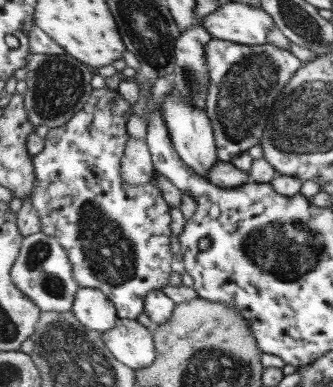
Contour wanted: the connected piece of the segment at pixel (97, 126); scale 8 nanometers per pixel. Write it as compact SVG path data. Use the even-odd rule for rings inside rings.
M107 87L93 90L91 98L86 102L84 109L80 110L65 125L50 129L45 139L45 148L38 155L34 156L36 181L30 200L40 216L43 232L58 237L64 249L67 249L73 265L76 282L79 283L80 287L101 289L115 302L120 318L136 320L142 313L145 313L148 293L162 290L164 285L168 283L170 273L172 273L174 255L172 255L172 249L170 249L170 235L172 235L170 205L163 198L164 194L160 186L155 182L144 185L130 185L123 180L122 161L127 149L127 143L130 141L126 125L128 125L128 119L132 117L133 113L133 104L130 104L130 101L126 101L118 90L112 90Z

